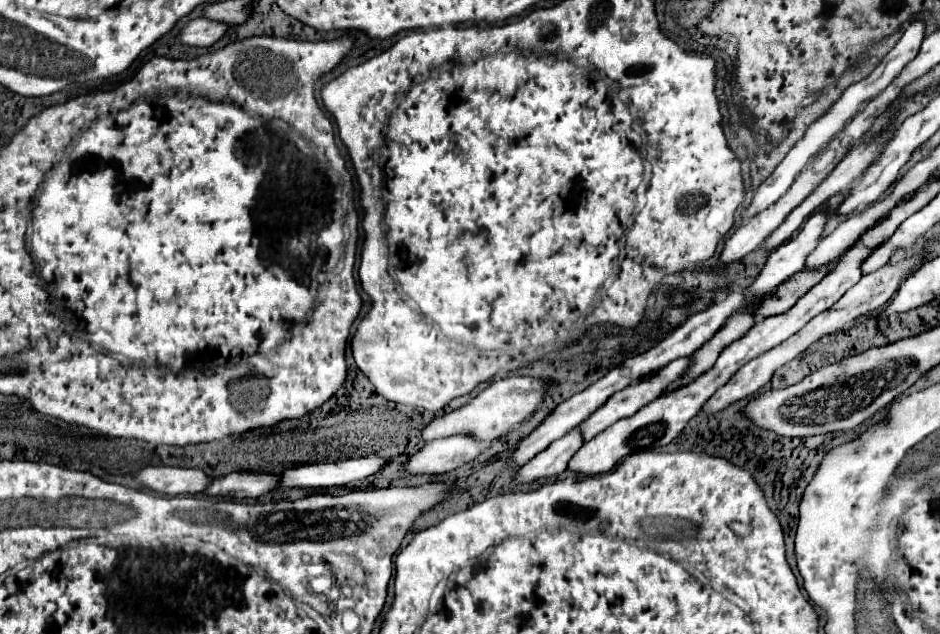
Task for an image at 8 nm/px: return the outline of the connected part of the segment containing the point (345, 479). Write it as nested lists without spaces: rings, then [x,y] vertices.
[[[361,457],[361,459],[349,459],[339,463],[313,463],[313,465],[301,465],[283,471],[279,489],[285,487],[337,487],[337,485],[349,485],[353,481],[361,481],[369,475],[379,473],[383,467],[387,467],[387,457]]]

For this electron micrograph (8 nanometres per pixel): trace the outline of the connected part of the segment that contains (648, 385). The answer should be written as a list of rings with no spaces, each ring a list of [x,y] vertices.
[[[679,357],[677,361],[671,361],[669,365],[665,365],[663,369],[659,369],[657,373],[653,373],[653,377],[647,377],[647,379],[641,379],[639,383],[631,383],[629,387],[625,387],[623,391],[619,391],[619,393],[615,393],[605,405],[601,405],[595,413],[593,413],[593,417],[589,417],[589,419],[585,419],[581,425],[579,425],[579,429],[583,431],[583,437],[585,437],[585,441],[589,441],[591,437],[595,437],[597,433],[601,433],[601,431],[605,431],[609,425],[613,425],[615,421],[619,421],[619,419],[625,419],[625,417],[631,417],[633,413],[637,413],[641,407],[645,407],[645,405],[649,405],[651,401],[655,401],[673,381],[677,381],[677,379],[681,379],[683,377],[683,373],[687,371],[687,367],[691,365],[691,357]]]

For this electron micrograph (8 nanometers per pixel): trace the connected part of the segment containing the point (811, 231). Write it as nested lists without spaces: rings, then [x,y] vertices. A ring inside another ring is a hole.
[[[827,209],[815,211],[789,241],[779,245],[769,255],[763,271],[759,273],[755,283],[749,289],[745,289],[745,293],[751,297],[771,293],[787,277],[801,271],[805,267],[805,257],[809,253],[813,253],[813,249],[817,249],[817,245],[821,241],[823,229],[827,225],[827,215],[829,215]]]

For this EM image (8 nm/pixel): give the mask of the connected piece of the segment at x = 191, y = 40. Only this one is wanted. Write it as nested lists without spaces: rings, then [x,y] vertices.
[[[193,19],[187,23],[187,27],[181,31],[179,41],[185,45],[195,47],[211,47],[215,45],[233,25],[223,21],[209,21],[209,19]]]

